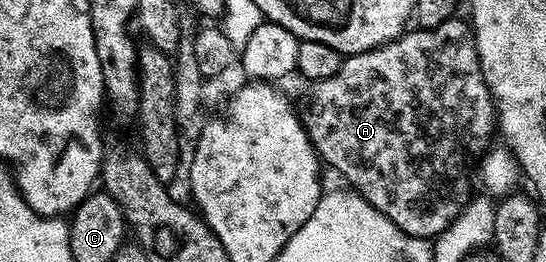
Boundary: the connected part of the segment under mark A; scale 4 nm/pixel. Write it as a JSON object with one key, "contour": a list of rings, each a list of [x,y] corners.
{"contour":[[[451,17],[436,28],[409,30],[400,38],[384,43],[381,47],[347,56],[341,62],[338,73],[334,73],[334,77],[318,79],[311,84],[312,96],[308,99],[308,112],[303,112],[302,115],[304,129],[308,132],[308,140],[312,143],[312,148],[316,150],[317,156],[327,166],[329,163],[334,170],[341,171],[348,178],[347,186],[355,189],[371,207],[377,207],[379,211],[383,211],[393,221],[408,219],[407,234],[413,235],[415,239],[432,241],[447,229],[459,217],[460,211],[467,206],[474,195],[474,190],[472,190],[474,172],[493,142],[493,140],[491,141],[492,131],[494,135],[494,128],[498,123],[496,105],[492,102],[492,94],[484,80],[482,65],[478,57],[476,33],[465,20],[463,23],[458,18]]]}

